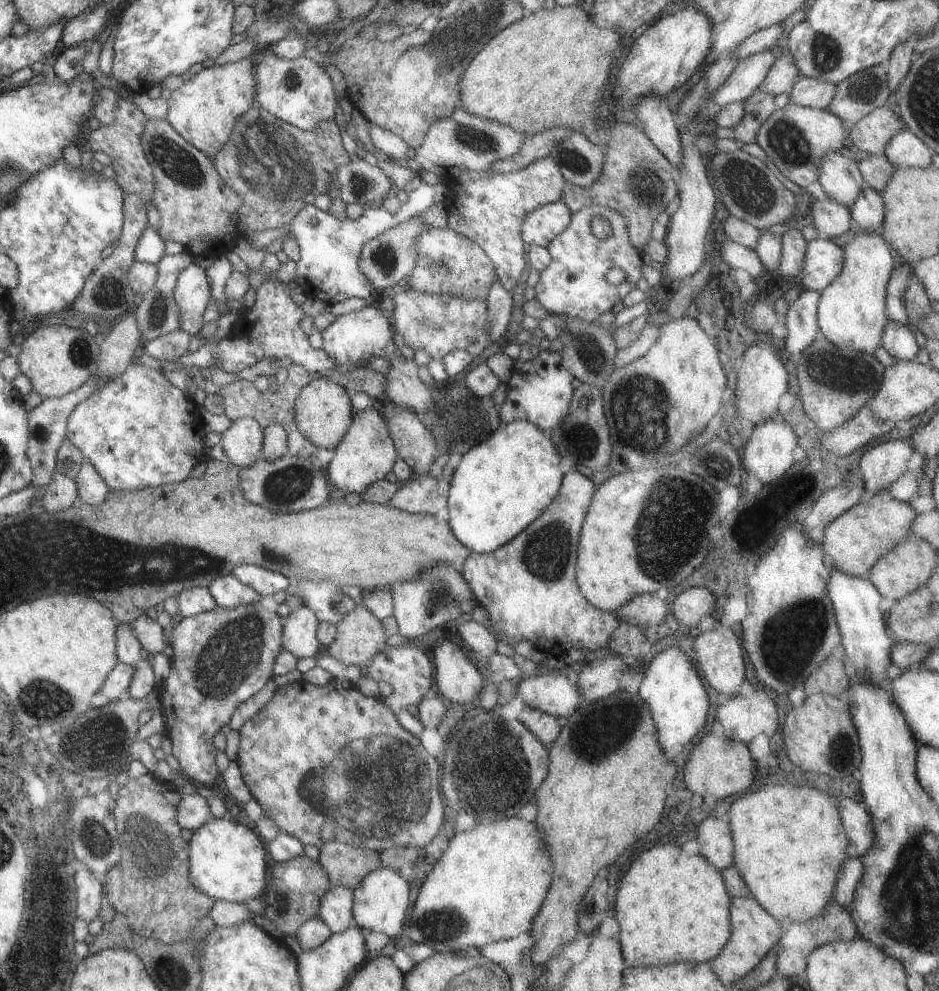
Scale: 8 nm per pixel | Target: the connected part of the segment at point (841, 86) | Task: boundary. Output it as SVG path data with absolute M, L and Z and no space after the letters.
M882 62L840 80L826 109L843 122L857 122L873 109L887 103L890 90L886 72L887 63Z

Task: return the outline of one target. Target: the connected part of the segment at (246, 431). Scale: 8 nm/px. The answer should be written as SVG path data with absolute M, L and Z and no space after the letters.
M251 417L232 420L219 435L219 444L226 461L244 469L261 459L262 429Z

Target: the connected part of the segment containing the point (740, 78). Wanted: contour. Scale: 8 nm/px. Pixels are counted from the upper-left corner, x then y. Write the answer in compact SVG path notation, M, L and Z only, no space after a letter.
M762 50L739 59L728 72L723 84L714 92L713 102L721 108L730 102L743 101L758 88L774 60L775 56L770 50Z

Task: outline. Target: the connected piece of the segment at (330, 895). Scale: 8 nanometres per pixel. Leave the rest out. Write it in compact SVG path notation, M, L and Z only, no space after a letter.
M331 885L321 897L317 917L333 933L340 933L352 924L351 905L353 891Z

